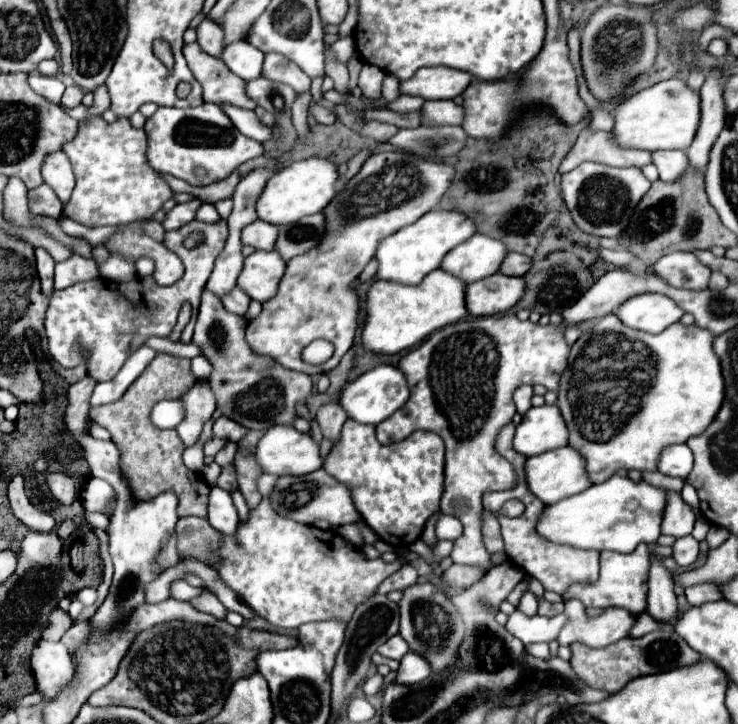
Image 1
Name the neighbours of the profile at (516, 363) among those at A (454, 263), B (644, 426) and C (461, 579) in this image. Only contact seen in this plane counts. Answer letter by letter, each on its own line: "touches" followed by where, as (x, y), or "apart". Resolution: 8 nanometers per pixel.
A: apart
B: touches (564, 369)
C: touches (470, 566)

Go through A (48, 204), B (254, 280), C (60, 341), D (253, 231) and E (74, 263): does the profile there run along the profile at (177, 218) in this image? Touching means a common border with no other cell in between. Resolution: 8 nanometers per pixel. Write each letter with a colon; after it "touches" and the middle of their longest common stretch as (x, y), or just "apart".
A: apart
B: apart
C: touches (181, 226)
D: apart
E: apart

